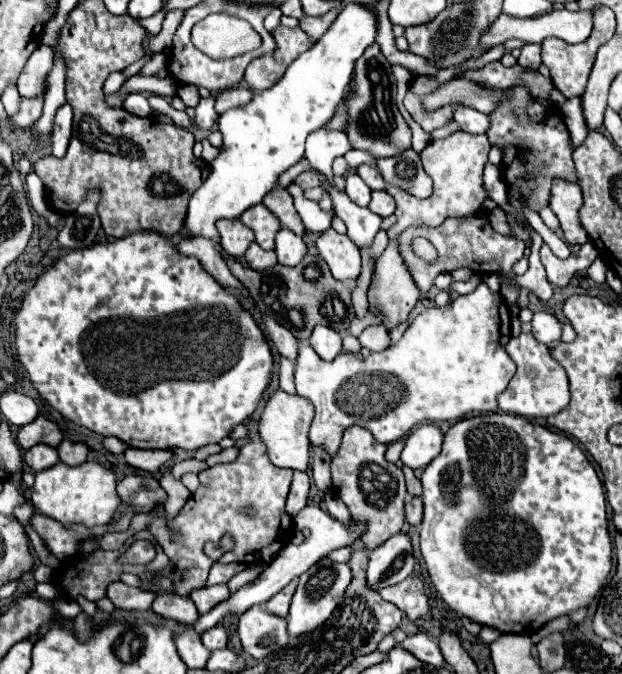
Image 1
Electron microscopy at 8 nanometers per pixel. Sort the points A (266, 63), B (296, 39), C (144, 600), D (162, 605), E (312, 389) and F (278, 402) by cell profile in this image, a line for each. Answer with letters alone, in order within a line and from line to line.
A B
C
D
E
F

